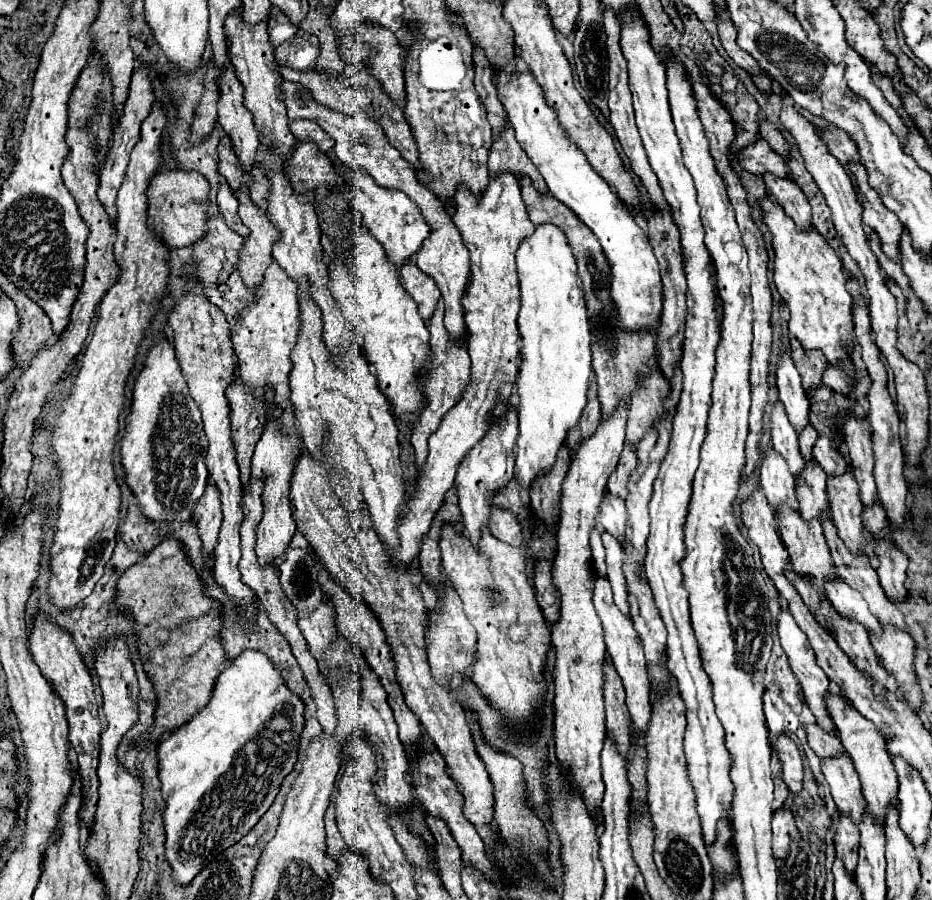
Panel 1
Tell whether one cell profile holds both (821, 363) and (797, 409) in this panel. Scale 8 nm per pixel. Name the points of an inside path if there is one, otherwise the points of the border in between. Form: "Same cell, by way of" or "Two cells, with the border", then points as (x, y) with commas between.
Two cells, with the border (789, 350), (791, 356), (793, 357), (794, 363), (796, 364), (797, 370), (801, 375), (802, 385), (806, 389)

